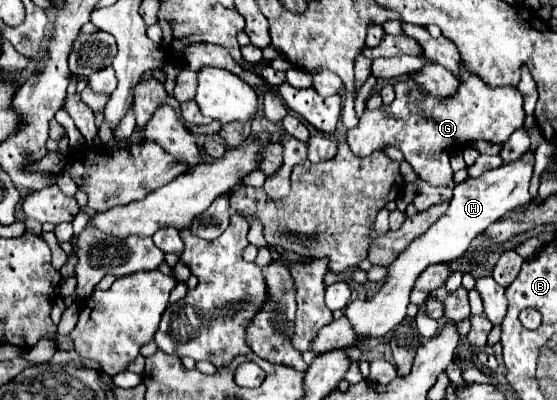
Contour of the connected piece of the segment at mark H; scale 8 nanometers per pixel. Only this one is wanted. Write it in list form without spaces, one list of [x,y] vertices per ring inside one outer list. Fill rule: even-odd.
[[[513,161],[499,169],[485,171],[481,177],[475,179],[469,177],[467,181],[459,183],[453,193],[451,209],[447,209],[439,221],[435,221],[421,237],[415,239],[415,243],[411,243],[405,251],[397,255],[397,259],[389,265],[387,279],[379,289],[379,293],[369,301],[361,303],[359,299],[355,299],[347,305],[345,317],[353,323],[355,331],[365,339],[387,335],[389,331],[393,331],[407,317],[405,309],[409,305],[409,293],[417,277],[429,265],[459,259],[469,249],[471,241],[489,227],[489,223],[531,201],[527,191],[531,173],[533,173],[533,165],[527,165],[523,161]]]

